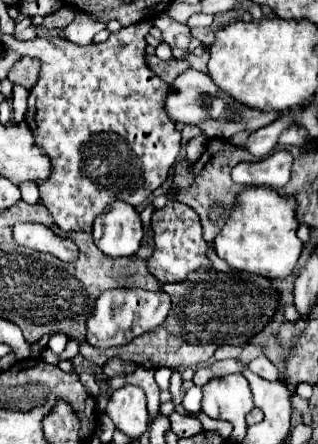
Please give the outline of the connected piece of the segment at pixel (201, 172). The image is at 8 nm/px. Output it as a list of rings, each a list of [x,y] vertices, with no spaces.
[[[219,140],[219,148],[215,148],[217,152],[213,152],[213,146],[203,152],[203,156],[193,164],[189,166],[187,160],[183,160],[181,164],[175,166],[175,180],[173,180],[173,196],[171,200],[179,200],[187,206],[191,206],[203,220],[203,236],[207,242],[213,242],[213,238],[219,234],[221,230],[221,224],[223,224],[223,212],[219,214],[217,220],[213,220],[209,216],[209,212],[213,210],[213,206],[219,206],[219,208],[229,208],[235,200],[235,196],[239,194],[241,186],[235,184],[231,180],[231,168],[237,166],[239,162],[257,162],[259,159],[254,157],[246,148],[241,146],[233,146],[231,142],[227,140]]]

